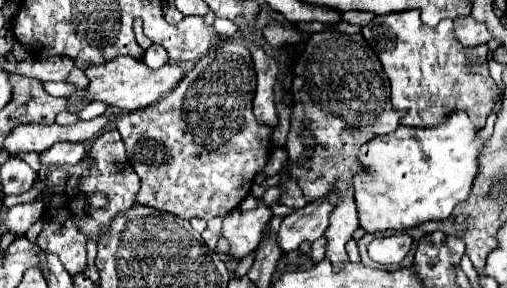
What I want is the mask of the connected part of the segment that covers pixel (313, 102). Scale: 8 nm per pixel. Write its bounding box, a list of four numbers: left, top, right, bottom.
[286,31,400,271]

